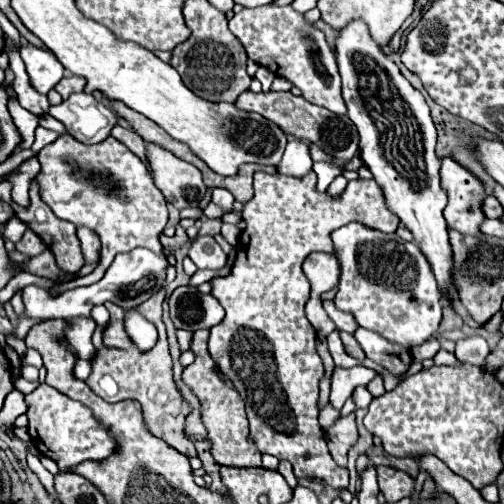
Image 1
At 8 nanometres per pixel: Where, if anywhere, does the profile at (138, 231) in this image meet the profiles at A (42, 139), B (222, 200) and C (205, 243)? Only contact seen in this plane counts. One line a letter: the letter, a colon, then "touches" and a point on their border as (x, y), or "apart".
A: touches (48, 143)
B: apart
C: apart

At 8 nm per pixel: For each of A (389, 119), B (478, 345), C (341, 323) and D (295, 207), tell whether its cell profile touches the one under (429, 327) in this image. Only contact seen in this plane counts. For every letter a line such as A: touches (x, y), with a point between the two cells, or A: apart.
A: touches (430, 266)
B: apart
C: touches (347, 311)
D: touches (360, 224)

